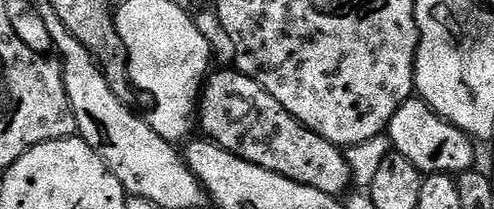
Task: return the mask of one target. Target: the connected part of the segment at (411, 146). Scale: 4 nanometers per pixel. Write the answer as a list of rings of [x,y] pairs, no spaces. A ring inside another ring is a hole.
[[[419,97],[408,99],[401,105],[398,113],[394,113],[394,117],[388,122],[386,134],[392,140],[395,154],[406,157],[406,161],[413,163],[422,173],[447,173],[456,177],[475,164],[472,162],[476,159],[477,144],[472,136],[445,121]]]

